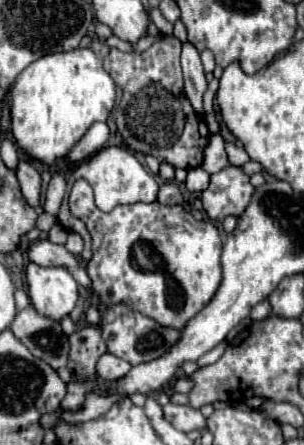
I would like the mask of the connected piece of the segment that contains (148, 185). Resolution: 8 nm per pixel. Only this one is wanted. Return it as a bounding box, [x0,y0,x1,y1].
[66,146,158,212]

